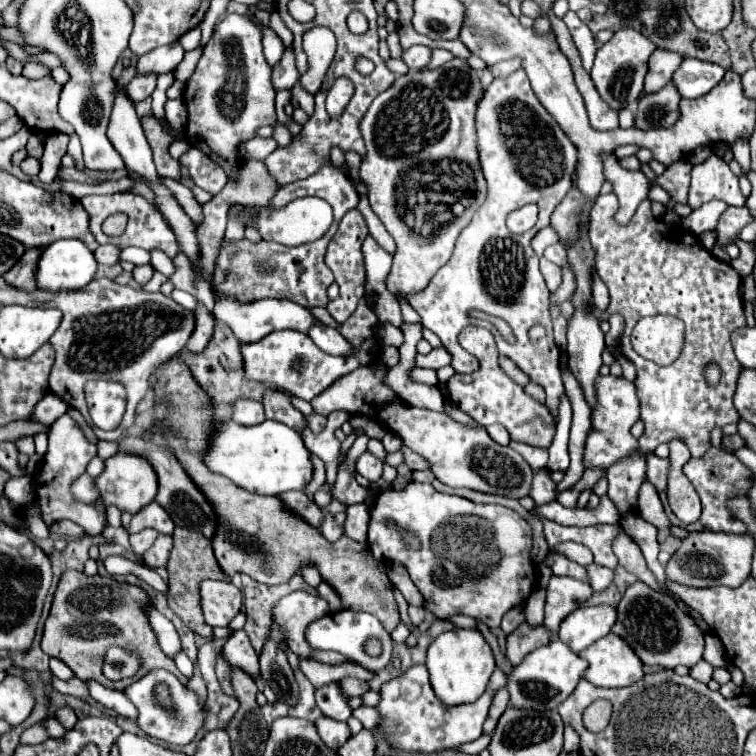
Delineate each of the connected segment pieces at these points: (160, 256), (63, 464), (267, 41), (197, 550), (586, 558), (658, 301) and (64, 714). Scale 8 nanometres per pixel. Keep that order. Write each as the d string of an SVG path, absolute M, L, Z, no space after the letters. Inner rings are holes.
M153 250L153 252L151 252L151 266L153 266L157 272L165 274L165 276L171 276L171 274L173 274L173 262L171 262L161 250Z
M63 414L59 420L55 420L51 424L51 428L49 428L49 448L43 456L41 468L33 474L35 502L39 506L43 522L47 526L53 526L59 520L71 520L71 522L77 522L79 526L83 526L89 536L99 536L107 528L105 506L103 506L103 502L99 502L99 498L95 502L85 504L85 502L75 500L73 494L71 494L71 484L81 474L85 474L85 468L95 454L97 454L97 446L91 444L83 436L81 428L77 426L77 422L69 414Z
M263 26L263 50L265 50L265 60L269 66L275 66L283 56L281 40L267 26Z
M175 528L173 532L173 550L167 562L167 572L169 572L169 598L167 604L169 608L185 622L185 626L189 626L195 634L205 636L207 640L213 638L213 628L207 626L207 622L203 620L203 612L199 606L199 582L205 578L225 578L231 580L229 576L223 574L223 570L217 564L217 558L213 556L213 548L211 548L211 540L203 538L203 534L199 532L191 532L191 530L183 530L183 528Z
M565 542L561 546L555 546L555 550L561 552L561 554L565 554L569 560L573 560L573 562L577 562L581 566L587 566L587 564L593 562L591 550L587 550L587 546L577 544L577 542Z
M613 192L598 196L590 212L589 238L597 252L597 274L605 282L611 298L607 312L619 312L625 318L619 350L637 368L635 388L639 394L641 420L645 425L645 432L639 438L639 450L649 454L659 444L679 438L687 444L691 458L701 458L711 448L713 428L739 422L733 394L741 366L735 358L729 336L733 330L745 326L743 300L739 294L741 276L731 268L731 264L711 256L697 238L681 226L671 228L661 218L655 218L651 214L651 200L643 200L625 226L615 222L617 209L618 201ZM667 262L675 262L675 266L667 268ZM653 314L669 314L685 322L685 346L671 366L657 366L635 354L631 348L629 336L633 326L643 316ZM711 362L717 362L721 368L717 386L711 386L703 374L705 366Z
M63 706L63 708L59 708L59 710L55 712L55 716L59 718L59 722L61 722L67 730L71 730L71 728L75 726L75 722L77 722L77 716L75 716L75 712L73 712L71 706Z

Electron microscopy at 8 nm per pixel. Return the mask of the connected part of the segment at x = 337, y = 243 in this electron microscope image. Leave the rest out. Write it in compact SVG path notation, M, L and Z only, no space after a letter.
M351 210L343 216L343 220L339 222L339 230L335 232L335 236L331 238L325 254L325 263L331 272L335 274L335 282L339 284L341 292L339 296L327 304L329 314L341 324L345 322L353 312L355 312L359 304L359 298L365 295L365 264L363 264L363 254L361 254L361 244L367 236L367 224L361 216L359 210Z

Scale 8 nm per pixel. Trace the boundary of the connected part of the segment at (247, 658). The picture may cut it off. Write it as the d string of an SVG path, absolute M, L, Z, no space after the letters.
M235 630L231 634L231 638L225 642L225 646L221 650L221 656L229 666L243 668L243 672L247 672L253 680L259 676L257 652L253 650L253 646L243 630Z

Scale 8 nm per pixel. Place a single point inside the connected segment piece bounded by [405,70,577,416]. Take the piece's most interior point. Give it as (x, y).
(525, 157)

